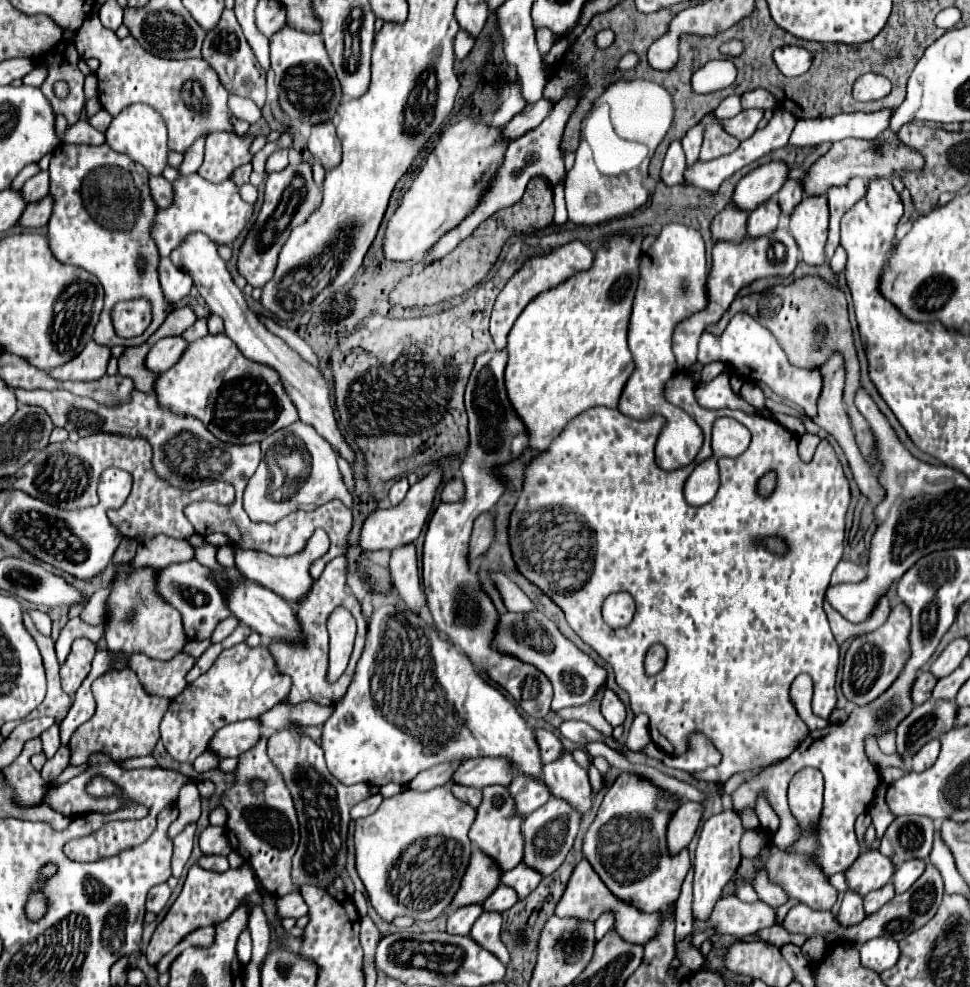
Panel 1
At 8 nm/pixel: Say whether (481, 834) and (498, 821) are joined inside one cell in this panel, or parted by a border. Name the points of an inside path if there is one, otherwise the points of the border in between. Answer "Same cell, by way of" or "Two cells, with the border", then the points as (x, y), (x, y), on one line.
Same cell, by way of (490, 831)

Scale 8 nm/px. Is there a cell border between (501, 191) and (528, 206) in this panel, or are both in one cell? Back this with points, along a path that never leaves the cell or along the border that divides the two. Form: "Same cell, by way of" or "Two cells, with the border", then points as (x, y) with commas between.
Two cells, with the border (470, 236), (484, 220), (493, 216), (498, 210), (518, 203), (522, 199), (530, 180), (537, 177), (546, 177), (551, 184)

